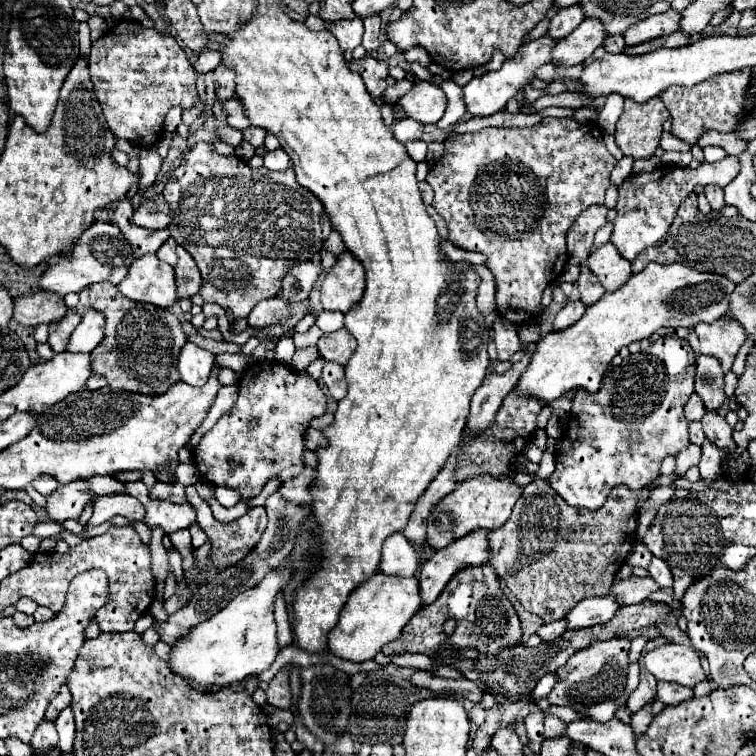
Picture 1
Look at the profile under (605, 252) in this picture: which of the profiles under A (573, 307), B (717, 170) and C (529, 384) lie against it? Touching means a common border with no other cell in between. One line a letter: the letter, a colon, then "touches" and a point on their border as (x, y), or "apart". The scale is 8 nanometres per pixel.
A: apart
B: touches (619, 252)
C: touches (620, 285)

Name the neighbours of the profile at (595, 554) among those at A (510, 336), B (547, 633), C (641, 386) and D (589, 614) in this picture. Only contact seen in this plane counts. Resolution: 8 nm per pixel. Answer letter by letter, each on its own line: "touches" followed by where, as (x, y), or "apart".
A: apart
B: touches (554, 620)
C: touches (589, 508)
D: touches (583, 600)

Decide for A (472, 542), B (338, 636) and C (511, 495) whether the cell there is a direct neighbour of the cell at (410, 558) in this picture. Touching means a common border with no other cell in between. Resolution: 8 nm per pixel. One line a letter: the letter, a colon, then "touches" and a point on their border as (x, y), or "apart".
A: touches (423, 563)
B: touches (396, 574)
C: touches (429, 546)

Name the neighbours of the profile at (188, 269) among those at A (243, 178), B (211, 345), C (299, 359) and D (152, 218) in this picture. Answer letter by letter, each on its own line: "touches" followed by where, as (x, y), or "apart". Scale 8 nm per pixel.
A: touches (195, 263)
B: apart
C: apart
D: apart

